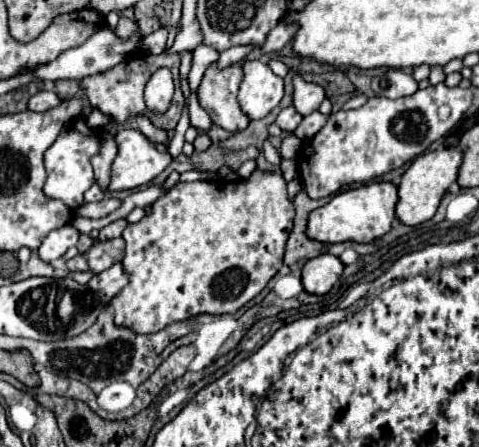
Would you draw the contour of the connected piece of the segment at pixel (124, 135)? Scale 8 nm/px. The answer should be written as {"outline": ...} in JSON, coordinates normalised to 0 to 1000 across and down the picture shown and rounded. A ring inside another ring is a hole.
{"outline":[[[257,286],[240,300],[244,349],[236,362],[236,389],[228,425],[273,425],[311,412],[328,389],[336,389],[357,349],[332,340],[290,291]]]}

